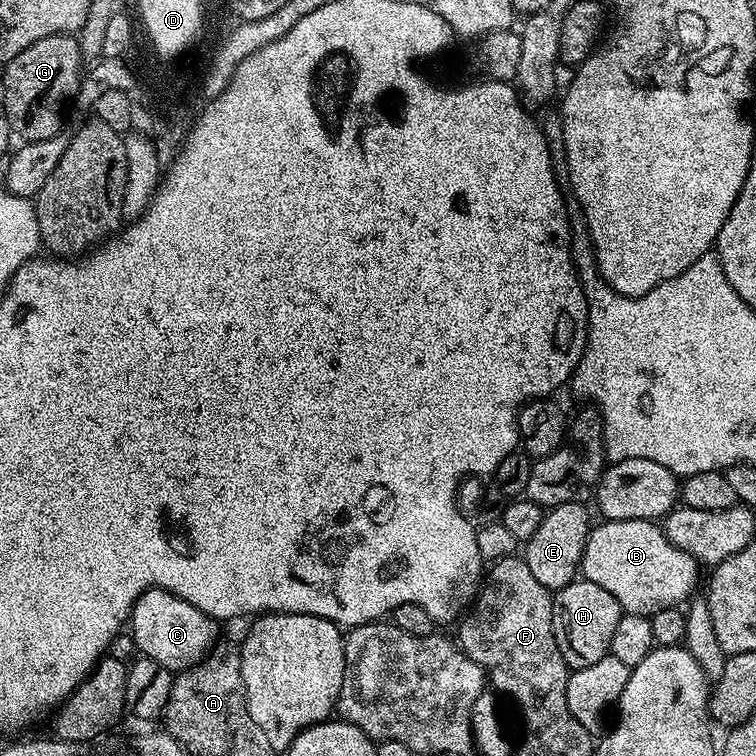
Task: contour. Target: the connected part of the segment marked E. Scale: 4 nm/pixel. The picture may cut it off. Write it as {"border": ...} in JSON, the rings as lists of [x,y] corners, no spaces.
{"border":[[[577,502],[547,509],[542,518],[542,526],[538,526],[538,530],[534,530],[534,538],[523,545],[522,558],[526,566],[530,566],[534,578],[538,578],[538,582],[550,590],[565,588],[570,581],[577,579],[580,572],[582,554],[586,550],[590,531],[588,512],[584,506]]]}

